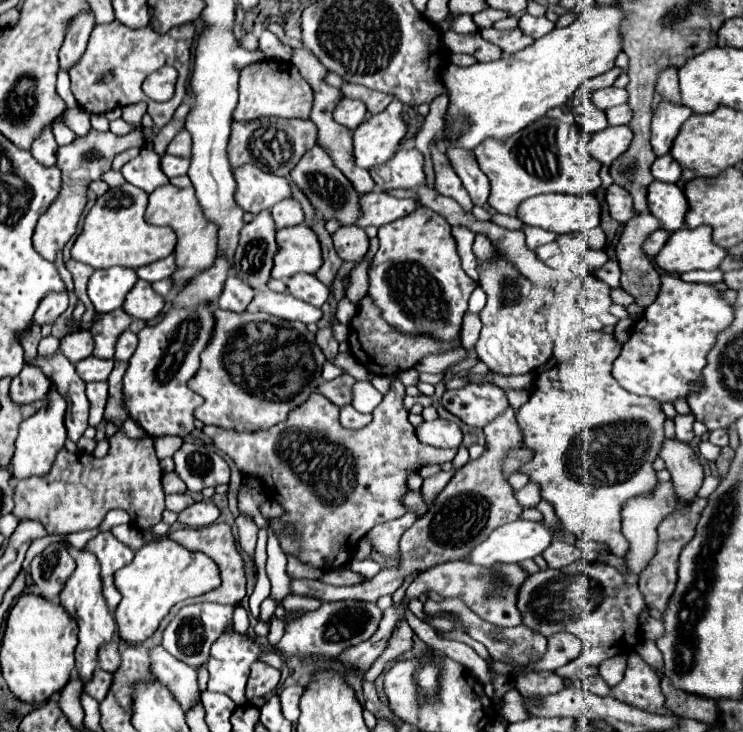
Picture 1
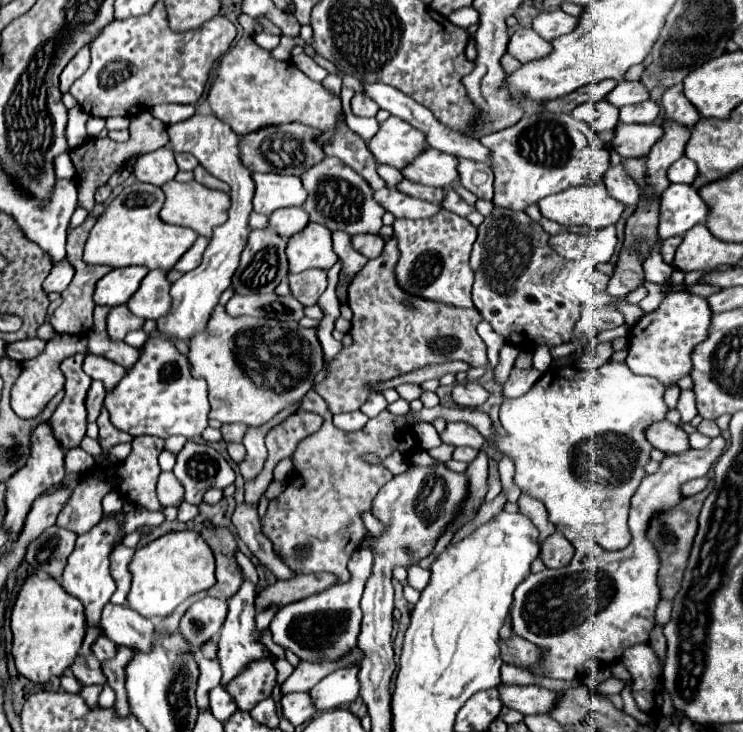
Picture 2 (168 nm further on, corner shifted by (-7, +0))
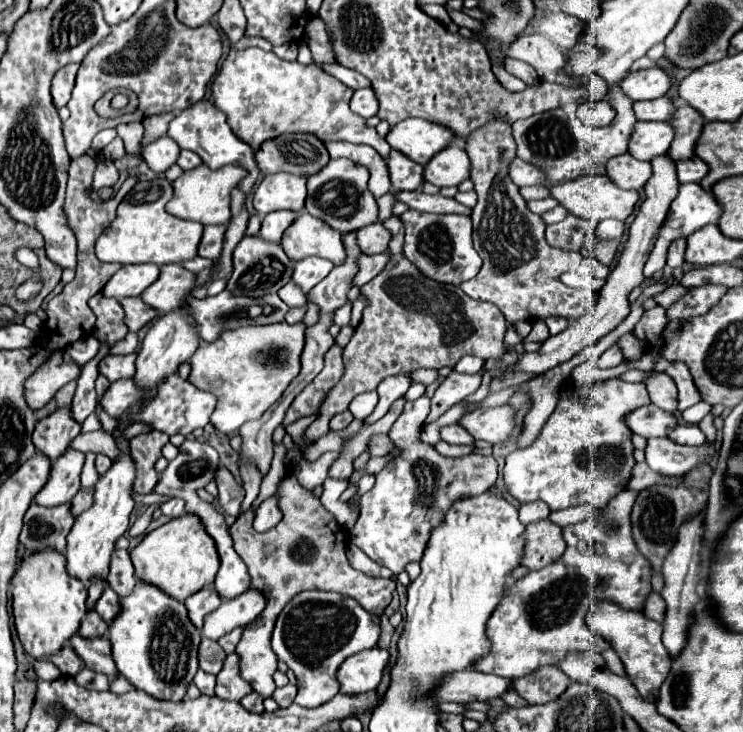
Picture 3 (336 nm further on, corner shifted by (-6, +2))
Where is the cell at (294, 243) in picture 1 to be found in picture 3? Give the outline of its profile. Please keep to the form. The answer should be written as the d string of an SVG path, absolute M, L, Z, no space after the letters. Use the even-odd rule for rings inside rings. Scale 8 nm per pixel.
M302 212L288 226L282 238L282 248L290 260L302 260L308 256L320 256L332 264L346 260L346 248L340 240L340 232L308 212Z

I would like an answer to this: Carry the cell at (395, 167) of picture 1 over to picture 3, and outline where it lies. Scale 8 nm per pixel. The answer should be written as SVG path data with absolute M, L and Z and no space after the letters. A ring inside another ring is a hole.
M450 144L446 150L438 152L424 166L424 178L438 188L458 186L468 178L468 174L470 174L468 154L456 144Z

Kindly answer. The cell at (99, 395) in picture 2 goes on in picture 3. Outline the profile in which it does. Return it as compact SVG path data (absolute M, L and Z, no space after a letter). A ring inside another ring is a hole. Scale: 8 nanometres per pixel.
M102 342L100 344L100 350L98 354L84 364L82 368L82 376L78 378L78 388L76 388L76 394L72 398L72 404L70 404L70 414L72 418L82 424L96 408L96 390L94 390L94 380L98 376L98 362L108 354L108 346Z

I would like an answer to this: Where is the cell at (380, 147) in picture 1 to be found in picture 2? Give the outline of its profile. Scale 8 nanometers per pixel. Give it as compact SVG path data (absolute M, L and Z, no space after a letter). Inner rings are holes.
M391 116L381 124L379 132L367 142L367 148L379 164L403 168L423 150L423 142L423 132L419 132L405 120Z

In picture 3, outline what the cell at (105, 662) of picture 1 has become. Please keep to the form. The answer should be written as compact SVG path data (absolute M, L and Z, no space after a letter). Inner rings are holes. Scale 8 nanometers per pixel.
M90 608L86 612L86 618L80 624L80 636L84 638L94 638L94 636L104 636L108 630L108 624L98 616L98 612L94 608Z

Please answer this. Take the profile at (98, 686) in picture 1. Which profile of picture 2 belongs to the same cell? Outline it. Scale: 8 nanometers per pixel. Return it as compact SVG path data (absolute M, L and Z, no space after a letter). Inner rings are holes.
M79 654L79 660L75 660L75 664L71 666L75 678L85 684L85 686L91 686L91 684L99 684L99 686L105 686L107 684L107 678L101 670L101 662L95 660L93 656L81 656Z

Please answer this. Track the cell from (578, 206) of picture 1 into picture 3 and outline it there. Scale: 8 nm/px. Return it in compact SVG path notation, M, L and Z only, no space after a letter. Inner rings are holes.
M598 174L580 176L576 180L568 180L568 182L556 184L556 186L550 188L550 192L570 214L578 214L582 218L588 218L592 224L598 224L604 218L626 220L634 212L638 200L640 200L640 194L636 190L618 188L608 176L598 176Z

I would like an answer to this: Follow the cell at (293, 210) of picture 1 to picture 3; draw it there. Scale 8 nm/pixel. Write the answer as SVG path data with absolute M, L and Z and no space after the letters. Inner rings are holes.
M282 210L282 212L270 212L264 216L262 220L262 228L260 228L260 236L266 242L274 242L280 244L280 238L284 234L284 230L290 226L290 222L296 218L294 212Z

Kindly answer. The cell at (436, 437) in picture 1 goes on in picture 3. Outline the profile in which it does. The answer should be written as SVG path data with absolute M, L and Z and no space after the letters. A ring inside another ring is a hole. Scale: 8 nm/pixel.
M510 404L494 406L494 408L478 408L466 414L460 424L476 438L486 440L490 444L506 442L514 432L516 410Z

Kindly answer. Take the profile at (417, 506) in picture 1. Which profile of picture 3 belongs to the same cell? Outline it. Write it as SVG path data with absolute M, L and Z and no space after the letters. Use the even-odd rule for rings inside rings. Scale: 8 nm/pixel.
M420 396L406 404L398 420L392 424L388 436L394 450L400 450L400 454L376 474L372 490L360 496L360 516L350 530L352 544L394 574L400 574L408 562L422 558L430 530L434 524L442 522L442 512L446 512L454 500L466 494L488 492L498 476L498 466L492 456L468 454L462 458L446 458L438 454L434 446L422 442L420 432L428 412L430 398Z

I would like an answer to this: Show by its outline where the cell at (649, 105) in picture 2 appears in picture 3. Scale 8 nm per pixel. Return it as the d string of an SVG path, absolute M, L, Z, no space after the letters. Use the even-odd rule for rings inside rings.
M662 96L658 100L634 102L634 112L638 120L664 120L666 122L676 112L676 104L668 96Z

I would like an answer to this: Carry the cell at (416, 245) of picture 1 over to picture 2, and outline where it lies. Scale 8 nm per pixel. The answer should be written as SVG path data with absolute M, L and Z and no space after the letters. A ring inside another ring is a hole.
M443 210L431 218L421 220L395 220L393 236L397 238L399 260L395 266L395 278L399 286L411 294L437 304L471 308L473 270L469 268L471 246L477 238L477 228L465 218Z

